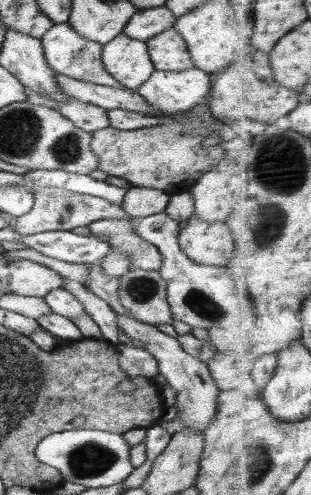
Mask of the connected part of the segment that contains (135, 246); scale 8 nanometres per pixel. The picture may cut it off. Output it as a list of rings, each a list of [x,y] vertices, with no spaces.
[[[103,219],[92,222],[89,229],[93,236],[107,238],[112,249],[122,251],[135,268],[159,271],[163,256],[155,245],[134,233],[135,219]]]

